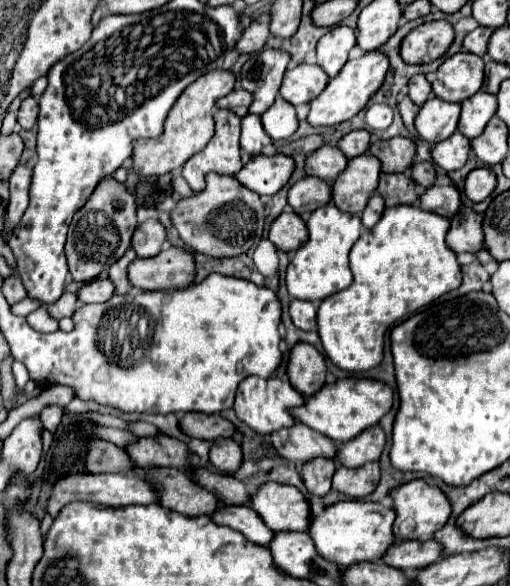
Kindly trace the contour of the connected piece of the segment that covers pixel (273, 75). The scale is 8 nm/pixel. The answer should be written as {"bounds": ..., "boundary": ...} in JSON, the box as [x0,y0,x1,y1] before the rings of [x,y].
{"bounds":[240,48,290,114],"boundary":[[[266,48],[260,54],[252,56],[240,70],[240,86],[252,92],[254,100],[248,108],[248,114],[262,114],[278,96],[282,74],[290,62],[288,52]]]}

